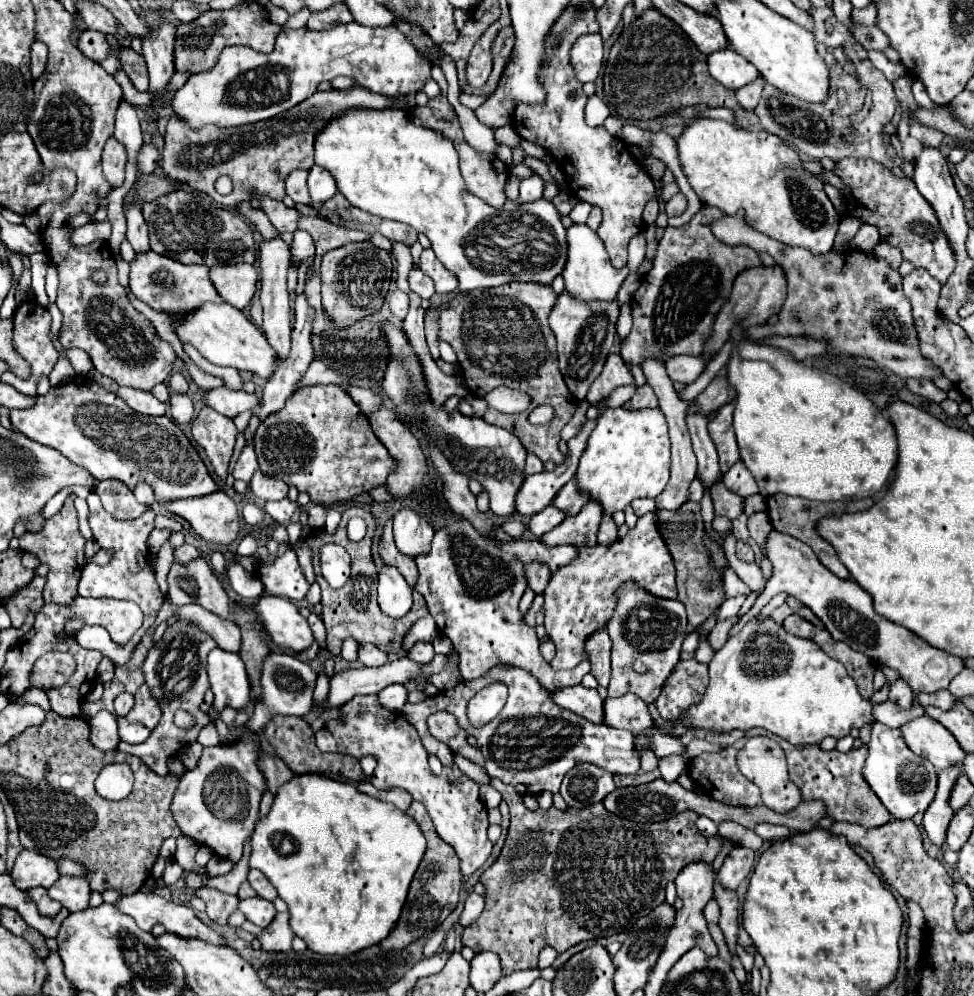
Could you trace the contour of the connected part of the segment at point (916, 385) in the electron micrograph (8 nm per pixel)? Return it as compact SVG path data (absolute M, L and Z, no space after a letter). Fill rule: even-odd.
M910 378L910 380L906 380L906 384L908 384L908 388L910 388L914 394L920 394L920 396L932 400L932 402L938 402L938 404L940 404L942 400L946 400L946 392L940 390L932 380Z

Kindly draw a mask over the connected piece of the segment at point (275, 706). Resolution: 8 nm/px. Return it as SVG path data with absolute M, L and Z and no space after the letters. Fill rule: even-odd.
M270 652L262 660L262 676L260 676L260 686L262 686L262 696L254 704L254 714L248 718L246 726L250 730L258 732L270 718L274 716L304 716L310 712L312 704L312 692L316 684L316 672L302 660L292 658L288 654L276 654Z

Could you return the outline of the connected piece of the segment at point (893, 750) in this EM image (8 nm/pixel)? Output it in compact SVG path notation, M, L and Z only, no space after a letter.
M880 722L872 724L872 738L868 748L870 748L870 754L866 760L864 776L870 788L876 792L876 796L890 812L890 816L898 820L906 820L906 818L912 818L916 812L924 812L936 794L936 786L938 786L936 768L922 756L916 756L906 746L900 730L888 728Z

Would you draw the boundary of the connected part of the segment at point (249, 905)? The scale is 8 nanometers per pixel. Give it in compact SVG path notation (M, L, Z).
M254 896L254 898L248 898L248 900L240 900L240 910L244 912L244 916L250 922L254 922L254 924L258 924L262 928L270 926L270 922L276 916L274 904L264 900L264 898L260 898L260 896Z

